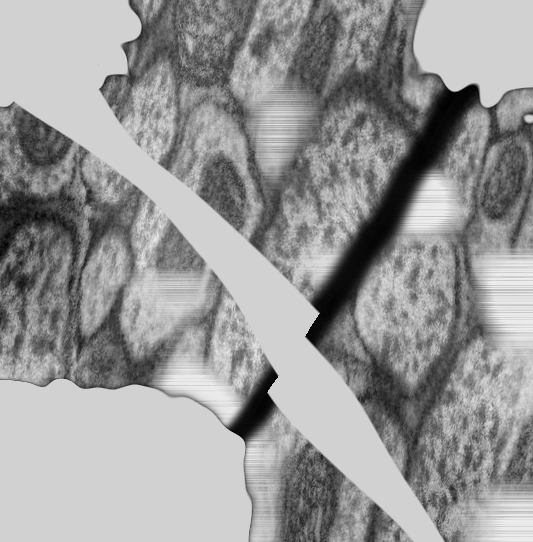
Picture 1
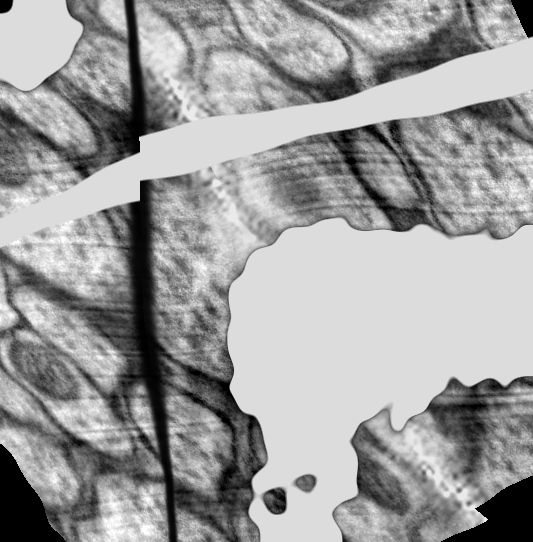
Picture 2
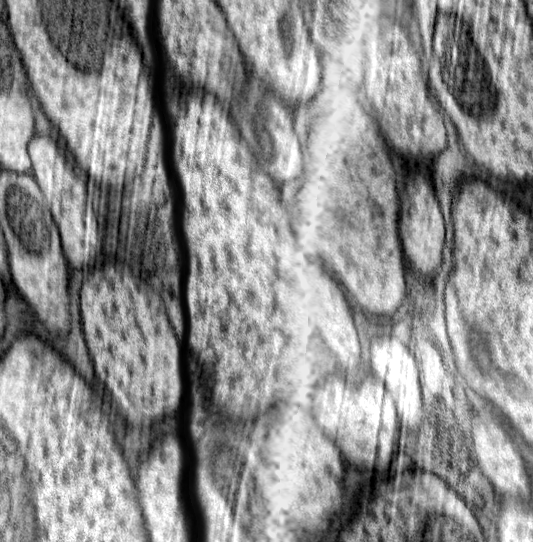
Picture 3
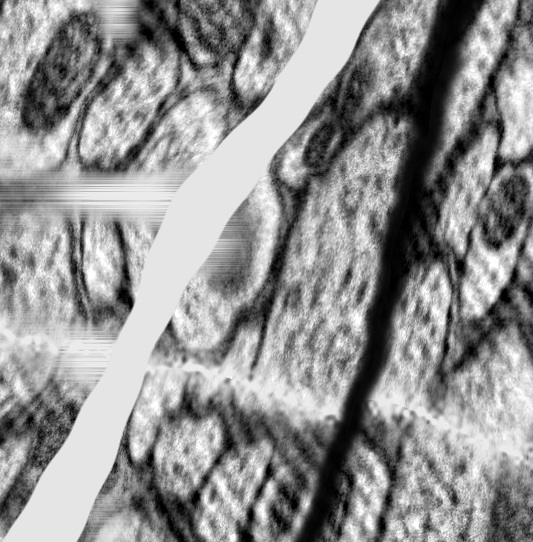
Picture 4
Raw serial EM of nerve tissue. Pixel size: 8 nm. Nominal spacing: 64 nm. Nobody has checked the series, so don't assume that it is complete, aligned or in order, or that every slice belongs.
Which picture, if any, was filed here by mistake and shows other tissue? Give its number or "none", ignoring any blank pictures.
none

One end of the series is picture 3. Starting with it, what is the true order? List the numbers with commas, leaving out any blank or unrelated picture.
3, 2, 4, 1

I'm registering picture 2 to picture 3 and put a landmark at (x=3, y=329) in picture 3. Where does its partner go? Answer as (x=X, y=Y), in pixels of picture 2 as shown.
(x=81, y=479)

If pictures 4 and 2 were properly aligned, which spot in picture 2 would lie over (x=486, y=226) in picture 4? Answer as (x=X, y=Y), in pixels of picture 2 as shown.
(x=64, y=375)

